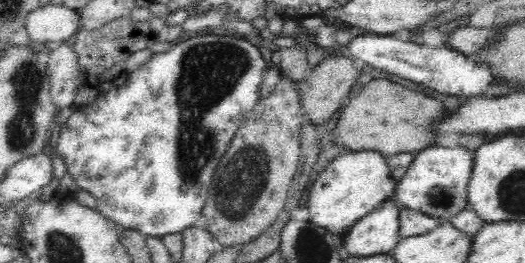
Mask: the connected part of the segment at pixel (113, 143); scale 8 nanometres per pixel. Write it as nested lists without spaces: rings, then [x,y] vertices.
[[[210,34],[179,42],[179,45],[171,46],[169,51],[154,53],[145,65],[141,65],[134,72],[124,75],[109,91],[97,96],[93,104],[78,107],[66,124],[57,128],[59,139],[57,141],[57,153],[63,157],[66,172],[75,179],[75,183],[81,190],[89,192],[97,200],[96,210],[107,219],[125,229],[135,230],[154,238],[181,233],[183,229],[191,227],[202,214],[207,199],[207,191],[213,183],[216,167],[223,158],[223,153],[229,148],[233,136],[242,125],[244,117],[253,110],[254,105],[260,99],[259,85],[261,85],[268,67],[269,65],[265,63],[261,50],[249,40],[245,40],[243,36]]]

